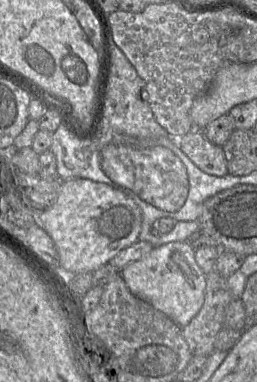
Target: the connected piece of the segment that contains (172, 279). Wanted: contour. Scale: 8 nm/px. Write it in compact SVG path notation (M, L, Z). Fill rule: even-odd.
M188 241L154 247L144 258L120 270L130 292L151 304L183 328L197 315L204 303L206 278L197 264L194 248Z

